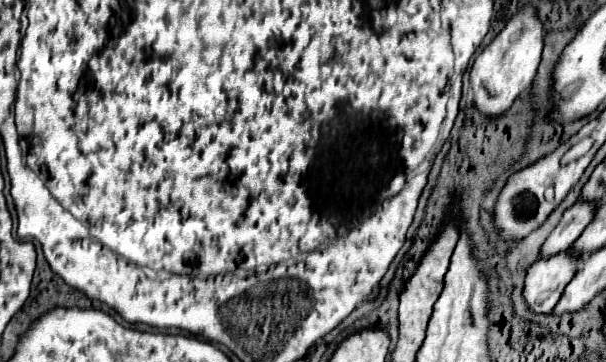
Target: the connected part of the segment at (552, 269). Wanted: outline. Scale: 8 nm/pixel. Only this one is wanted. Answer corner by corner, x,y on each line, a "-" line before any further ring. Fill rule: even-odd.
569,249
533,263
525,277
525,301
531,311
551,313
563,289
577,273
579,257

